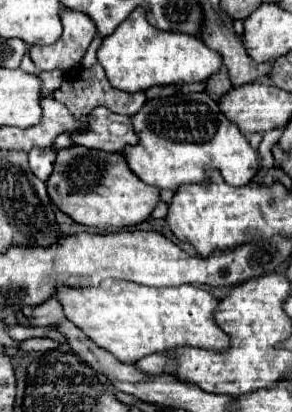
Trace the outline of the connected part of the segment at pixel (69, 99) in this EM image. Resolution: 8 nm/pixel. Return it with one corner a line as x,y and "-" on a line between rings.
94,64
92,68
84,68
84,66
76,66
74,70
70,70
62,82
62,86
52,94
58,102
66,104
70,108
70,112
76,116
76,118
82,118
82,116
88,116
94,108
98,106
106,106
106,108
112,108
112,112
118,112
118,114
126,114
126,116
134,116
146,102
146,96
144,92
136,92
136,94
130,94
130,92
122,92
118,88
112,88
106,74
104,74
104,68
100,64

